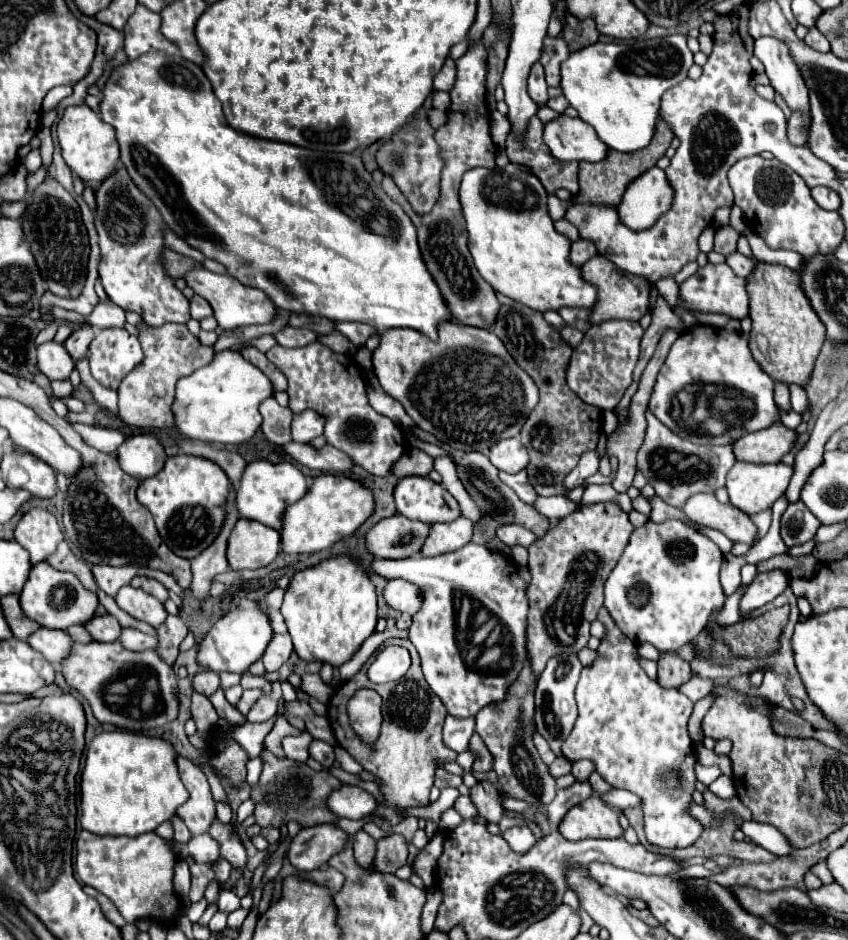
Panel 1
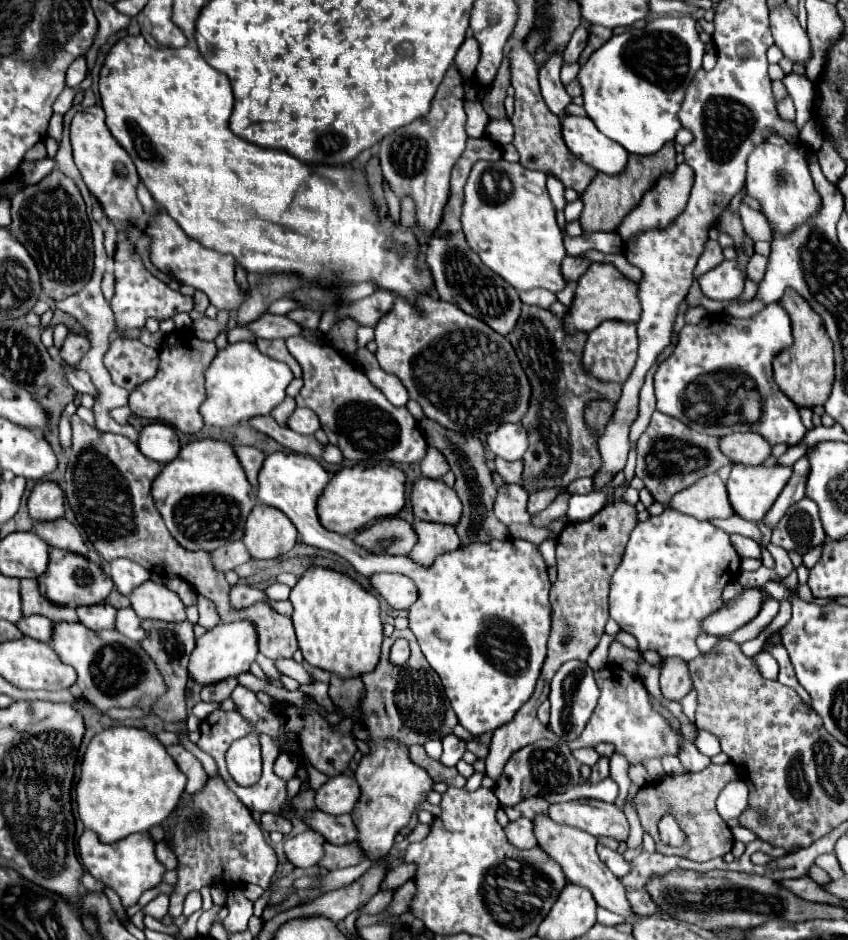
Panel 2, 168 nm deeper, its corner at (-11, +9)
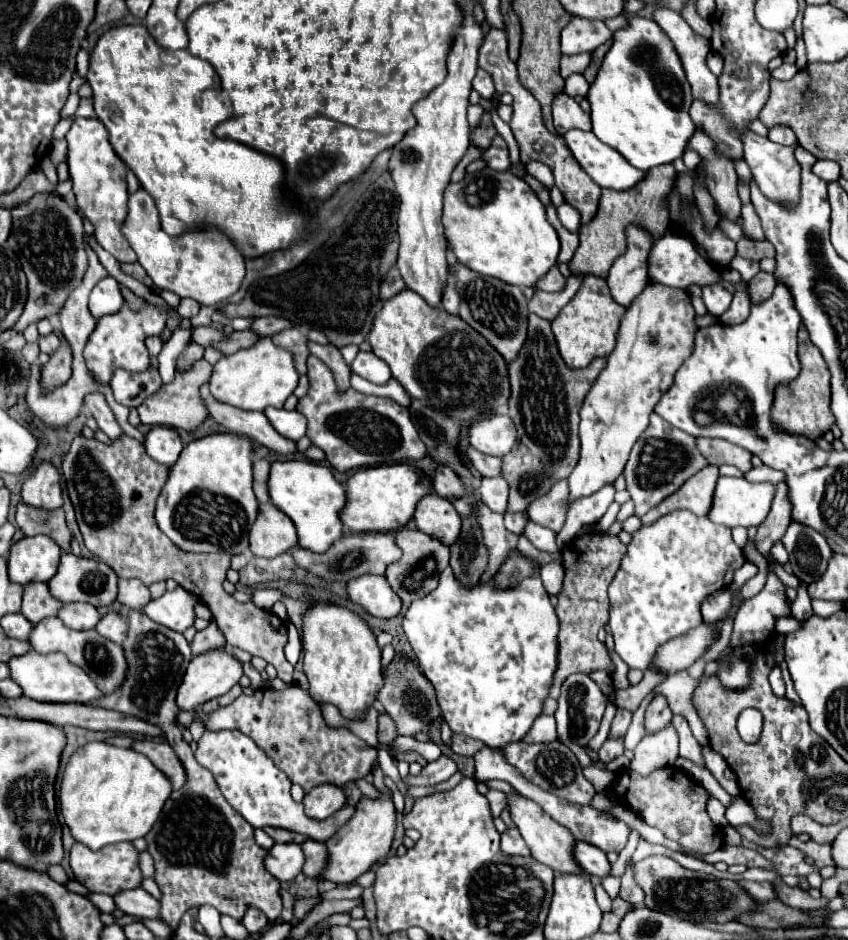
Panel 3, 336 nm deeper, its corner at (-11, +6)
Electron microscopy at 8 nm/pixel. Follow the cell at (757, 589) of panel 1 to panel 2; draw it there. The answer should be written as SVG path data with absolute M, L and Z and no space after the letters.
M763 588L743 590L739 596L729 600L723 608L719 608L719 612L711 614L703 622L703 632L707 632L707 634L729 634L729 632L745 626L747 622L751 622L759 614L765 594L767 592Z

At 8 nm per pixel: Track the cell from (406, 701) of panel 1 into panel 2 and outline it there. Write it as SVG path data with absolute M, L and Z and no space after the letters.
M411 630L407 632L407 640L411 644L411 658L405 666L393 666L389 662L389 642L385 642L385 652L379 658L375 672L361 676L365 696L361 698L359 712L363 728L369 732L371 744L369 754L363 754L355 770L355 780L361 788L361 800L353 808L351 816L359 830L357 842L371 860L385 856L391 850L395 834L409 824L411 816L417 812L417 806L425 802L427 794L433 790L433 778L409 758L409 746L425 744L429 740L443 740L443 736L451 734L459 724L443 692L439 676L427 664Z

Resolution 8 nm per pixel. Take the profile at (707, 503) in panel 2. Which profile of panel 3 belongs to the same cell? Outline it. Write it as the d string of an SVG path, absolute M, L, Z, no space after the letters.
M715 465L703 467L703 471L687 479L687 483L679 487L675 495L669 495L667 499L663 499L663 503L659 503L659 507L653 507L647 515L643 515L641 523L651 525L659 519L659 515L665 515L667 511L677 511L677 509L689 509L695 515L707 515L713 501L717 479L719 479L719 471Z

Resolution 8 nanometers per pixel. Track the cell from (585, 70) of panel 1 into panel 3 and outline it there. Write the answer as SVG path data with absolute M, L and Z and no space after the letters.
M627 17L627 27L613 33L613 45L587 99L591 103L593 133L643 171L683 157L697 129L689 117L693 97L679 55L651 19Z

